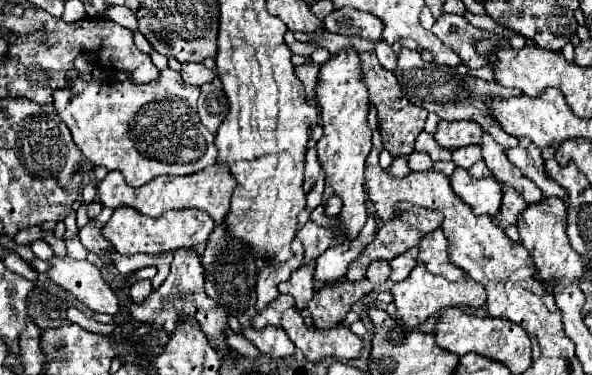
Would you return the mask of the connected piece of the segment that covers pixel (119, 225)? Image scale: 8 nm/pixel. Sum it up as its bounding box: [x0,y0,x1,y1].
[103,207,215,255]

